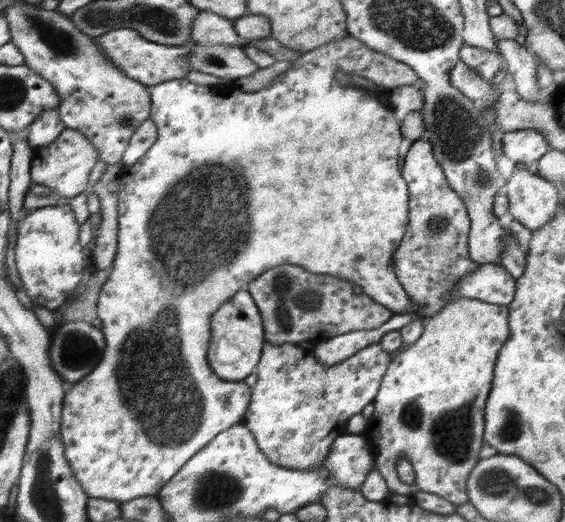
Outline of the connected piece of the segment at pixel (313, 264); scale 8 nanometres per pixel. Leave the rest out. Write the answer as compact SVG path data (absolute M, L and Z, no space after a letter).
M296 65L296 67L291 67L289 70L286 70L283 74L280 74L270 86L262 88L254 92L242 92L235 87L230 87L230 89L222 88L220 85L217 86L204 86L192 83L186 78L173 79L170 81L163 81L162 83L156 84L152 87L151 94L151 112L150 119L156 124L157 127L157 138L156 143L148 149L148 151L140 157L140 159L130 167L122 167L120 169L119 182L120 187L117 191L117 214L118 214L118 235L117 235L117 252L114 258L112 265L110 265L110 275L103 281L101 285L101 290L99 291L98 297L98 316L100 319L99 326L101 332L105 337L105 351L103 352L103 359L100 361L100 364L96 368L92 369L90 375L85 376L80 382L70 385L67 388L67 392L64 396L64 401L62 405L62 414L60 417L60 435L62 443L64 444L64 457L69 463L70 469L76 477L76 483L82 487L82 491L86 493L88 497L107 499L112 501L117 501L119 503L124 503L125 501L130 501L136 499L137 497L142 496L156 496L160 489L178 473L178 470L191 459L195 453L198 453L202 447L204 447L209 441L212 441L219 433L222 433L225 429L230 429L233 425L241 424L244 422L244 417L246 411L248 410L248 405L250 397L252 397L252 389L248 385L241 381L225 381L220 380L212 368L208 366L208 345L209 335L210 335L210 326L211 326L211 315L222 305L226 300L229 300L237 291L240 291L245 288L247 283L250 283L255 277L258 277L260 274L267 272L269 269L282 265L284 263L290 263L290 265L299 265L303 267L306 271L310 273L324 273L325 275L333 275L334 277L339 277L340 279L345 279L350 283L359 285L362 289L362 293L371 297L374 301L378 302L380 305L391 309L396 314L418 314L420 315L434 315L438 313L444 305L450 303L450 301L459 300L460 298L464 299L476 299L480 301L485 301L486 303L493 304L502 304L507 306L514 297L516 291L516 278L512 277L501 265L500 263L490 263L479 266L476 271L465 275L462 279L459 279L451 291L447 291L443 297L435 298L430 300L429 303L424 303L423 305L417 305L411 301L411 297L407 295L404 291L404 288L401 286L401 283L398 281L398 278L395 274L395 269L393 268L393 255L400 242L402 241L403 235L405 234L408 222L409 222L409 191L407 190L406 180L401 176L401 155L399 149L401 148L401 143L403 142L403 135L401 132L401 123L396 121L394 118L393 110L389 110L384 106L378 99L372 97L372 95L366 95L362 93L362 89L356 89L356 85L344 85L344 81L338 81L334 79L334 74L329 73L326 70L314 71L314 69L302 69L302 65Z

